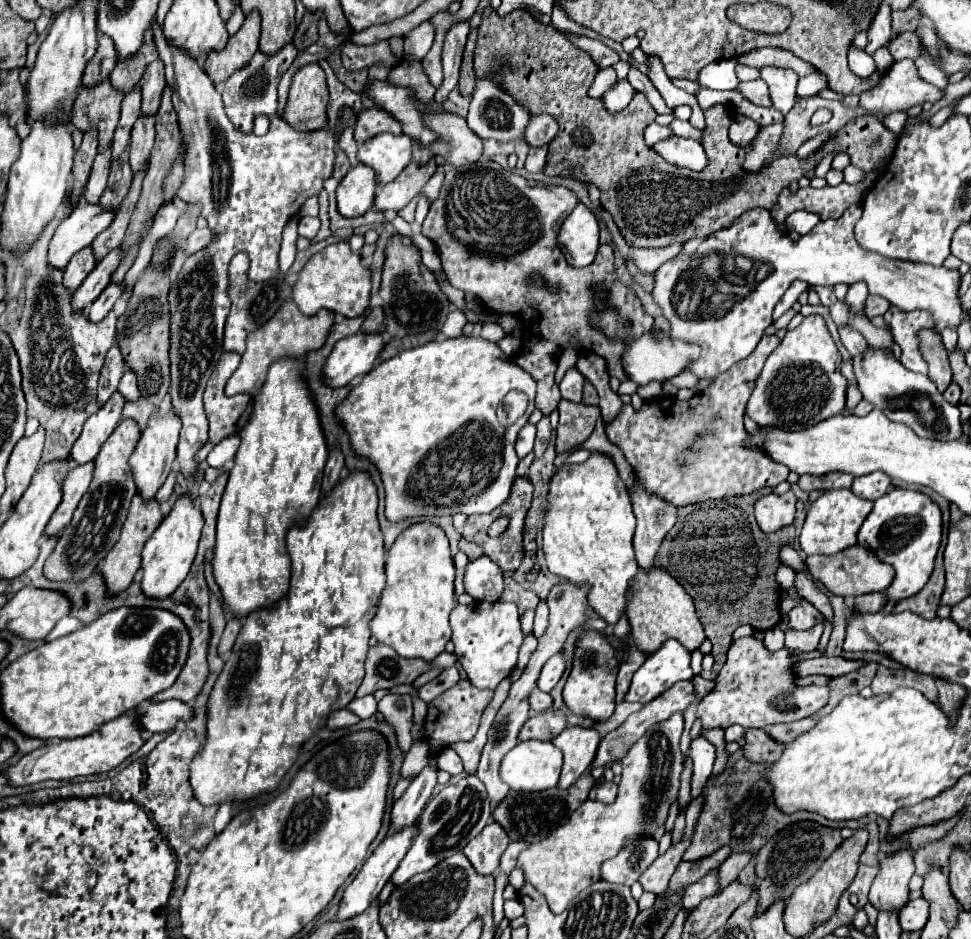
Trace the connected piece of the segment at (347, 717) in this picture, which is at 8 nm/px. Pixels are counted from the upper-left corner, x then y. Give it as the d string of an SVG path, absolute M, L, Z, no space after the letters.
M337 710L329 716L329 722L327 722L327 728L331 730L339 730L339 728L349 728L353 724L359 722L359 716L355 716L353 712L349 710Z

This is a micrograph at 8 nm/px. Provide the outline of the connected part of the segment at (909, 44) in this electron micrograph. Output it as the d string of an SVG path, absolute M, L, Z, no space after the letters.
M905 32L903 36L897 36L891 40L889 44L889 52L895 60L915 60L921 56L921 48L919 48L919 38L915 36L915 32Z

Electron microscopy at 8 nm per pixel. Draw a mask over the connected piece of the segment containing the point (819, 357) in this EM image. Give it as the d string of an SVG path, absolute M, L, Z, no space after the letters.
M807 316L803 322L795 328L789 330L777 350L767 358L763 372L757 380L757 386L747 402L747 414L759 424L759 426L777 426L783 430L799 430L799 428L809 428L821 420L827 420L845 408L845 388L847 380L841 374L841 356L839 350L823 322L821 316Z

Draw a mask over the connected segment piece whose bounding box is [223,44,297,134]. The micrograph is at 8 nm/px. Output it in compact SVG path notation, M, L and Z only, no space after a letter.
M293 44L283 46L275 56L265 56L261 52L257 52L253 56L253 60L237 70L225 84L223 84L223 102L225 102L225 112L229 116L229 120L235 124L235 128L244 134L253 132L253 122L255 116L263 114L267 118L277 114L277 84L279 84L279 76L287 72L287 68L291 66L291 62L295 60L297 50Z

